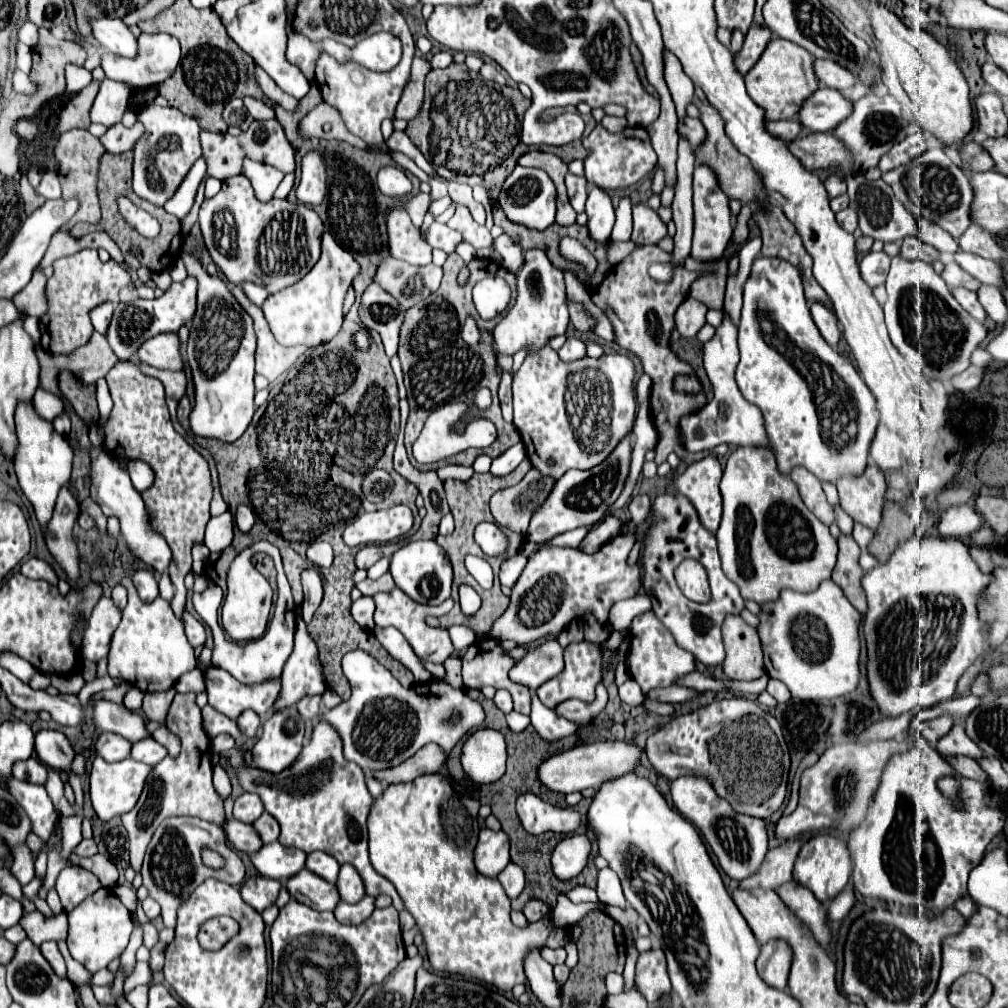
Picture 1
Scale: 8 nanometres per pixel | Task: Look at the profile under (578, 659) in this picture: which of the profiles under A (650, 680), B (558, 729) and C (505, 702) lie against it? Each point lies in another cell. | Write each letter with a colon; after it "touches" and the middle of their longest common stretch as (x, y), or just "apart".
A: apart
B: touches (542, 702)
C: apart

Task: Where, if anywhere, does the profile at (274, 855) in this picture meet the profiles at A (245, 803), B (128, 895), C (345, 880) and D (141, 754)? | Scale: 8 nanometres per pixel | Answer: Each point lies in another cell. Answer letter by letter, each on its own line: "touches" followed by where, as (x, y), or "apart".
A: apart
B: apart
C: apart
D: apart

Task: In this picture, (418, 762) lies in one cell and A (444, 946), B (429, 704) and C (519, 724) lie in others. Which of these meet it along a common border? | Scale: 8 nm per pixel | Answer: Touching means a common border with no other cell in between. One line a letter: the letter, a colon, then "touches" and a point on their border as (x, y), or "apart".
A: touches (411, 780)
B: touches (413, 755)
C: apart

